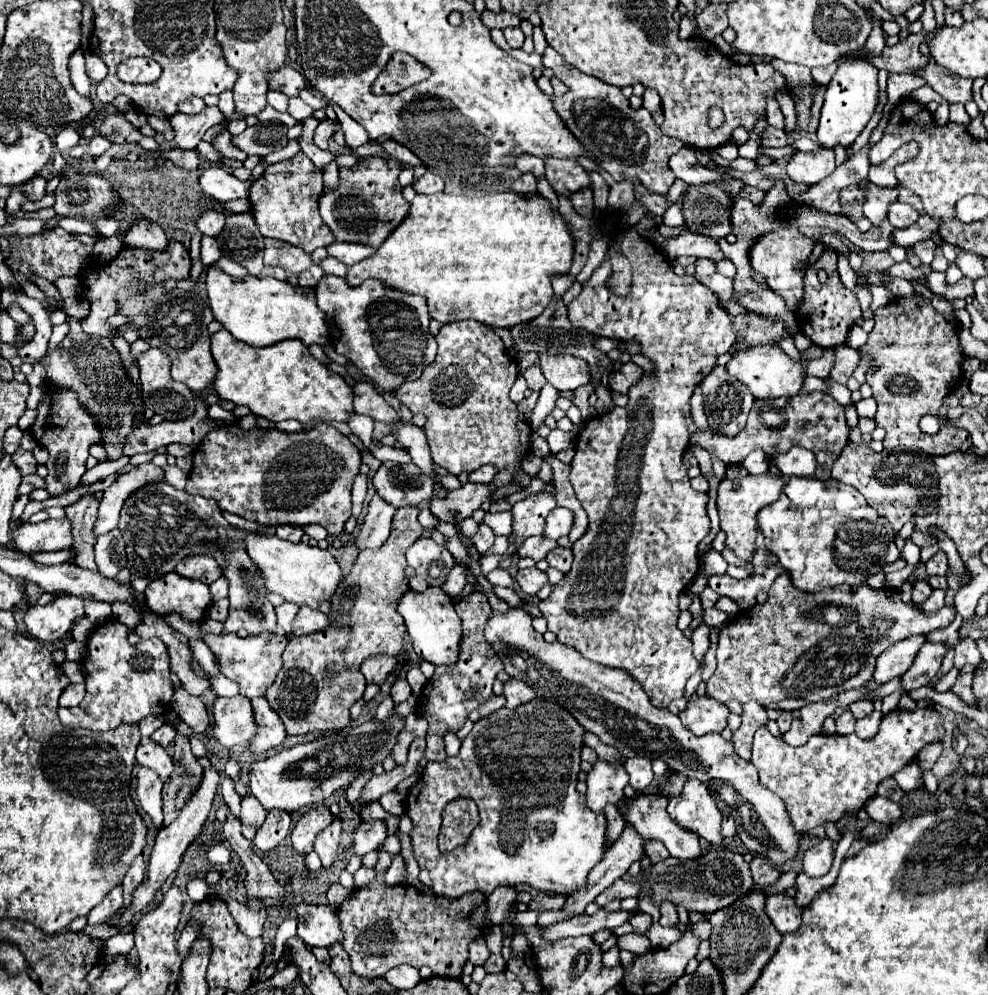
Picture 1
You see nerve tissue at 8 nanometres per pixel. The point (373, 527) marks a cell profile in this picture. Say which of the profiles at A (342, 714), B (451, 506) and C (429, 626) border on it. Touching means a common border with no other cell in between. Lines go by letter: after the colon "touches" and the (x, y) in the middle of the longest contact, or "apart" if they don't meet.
A: touches (386, 538)
B: apart
C: apart

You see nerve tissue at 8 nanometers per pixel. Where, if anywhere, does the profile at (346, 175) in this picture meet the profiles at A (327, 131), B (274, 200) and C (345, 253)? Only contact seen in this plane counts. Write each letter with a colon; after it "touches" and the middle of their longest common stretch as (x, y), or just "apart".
A: apart
B: touches (322, 218)
C: touches (356, 243)

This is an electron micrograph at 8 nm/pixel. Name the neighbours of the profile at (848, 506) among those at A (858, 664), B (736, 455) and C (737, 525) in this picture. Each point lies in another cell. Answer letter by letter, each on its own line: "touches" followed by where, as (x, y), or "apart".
A: touches (824, 588)
B: touches (822, 479)
C: touches (770, 503)

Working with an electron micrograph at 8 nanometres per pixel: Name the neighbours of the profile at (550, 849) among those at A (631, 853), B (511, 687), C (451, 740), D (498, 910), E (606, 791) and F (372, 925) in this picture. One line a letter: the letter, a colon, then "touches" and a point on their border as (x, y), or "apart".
A: touches (588, 872)
B: touches (520, 704)
C: touches (458, 751)
D: touches (500, 886)
E: touches (590, 808)
F: touches (460, 896)

